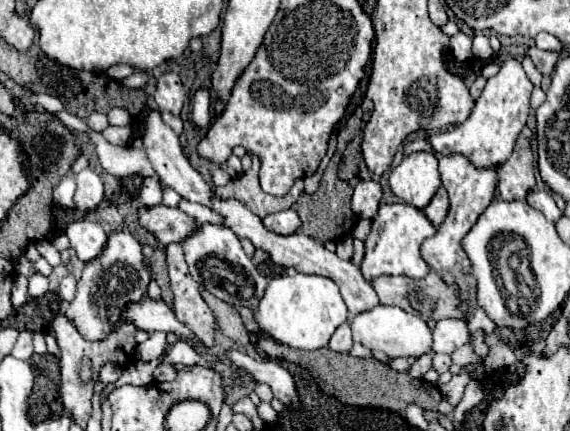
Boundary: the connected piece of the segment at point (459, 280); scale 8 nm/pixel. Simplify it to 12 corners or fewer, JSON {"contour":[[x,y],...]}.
{"contour":[[433,152],[449,212],[421,256],[455,286],[459,310],[475,308],[475,276],[461,240],[493,200],[495,168]]}

